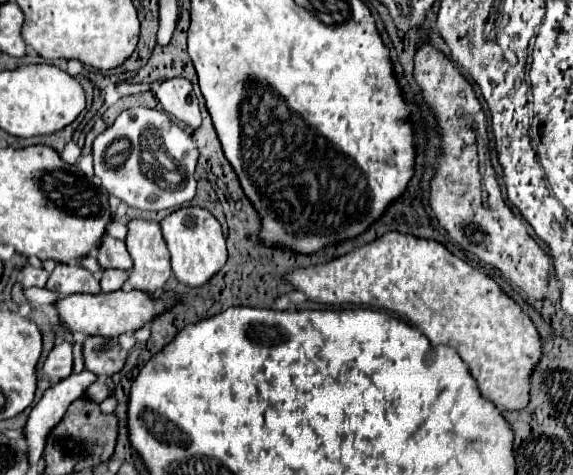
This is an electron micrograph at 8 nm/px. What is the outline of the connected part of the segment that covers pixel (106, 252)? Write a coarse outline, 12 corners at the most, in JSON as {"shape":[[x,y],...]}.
{"shape":[[105,236],[101,268],[131,270],[125,242]]}

